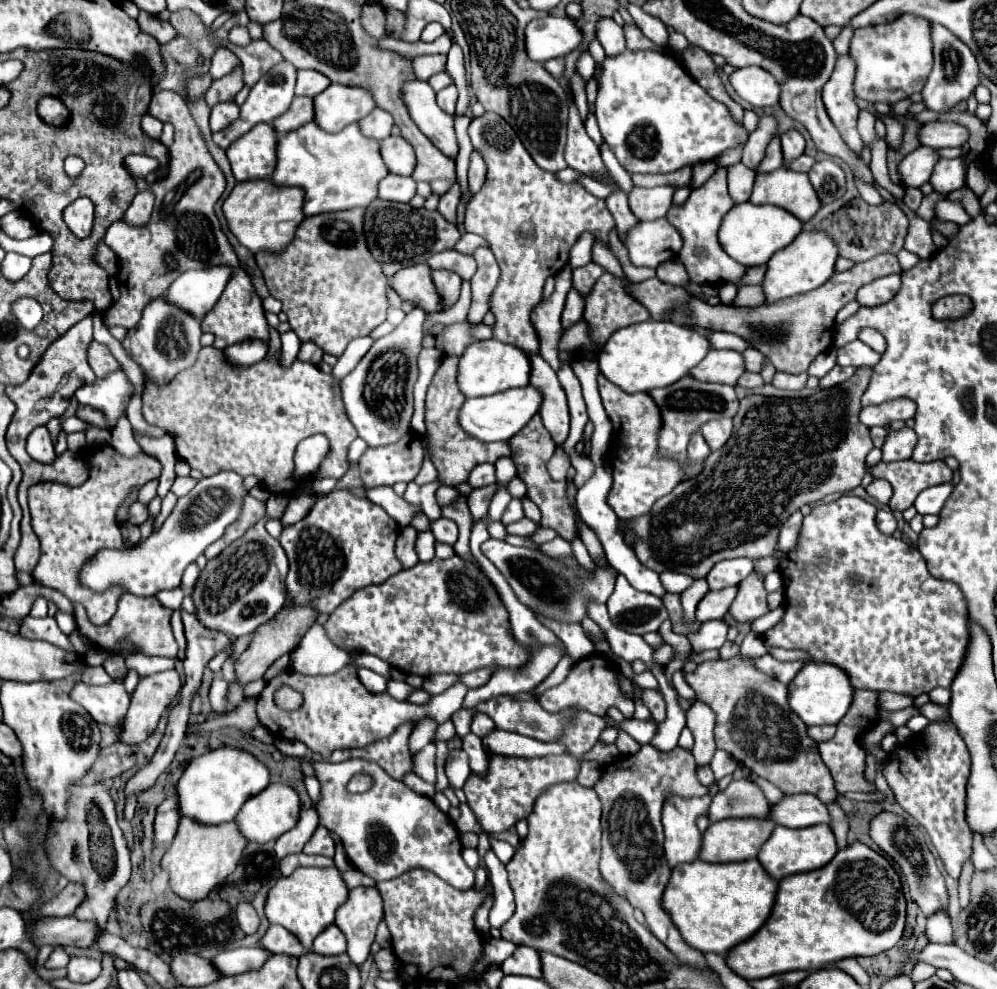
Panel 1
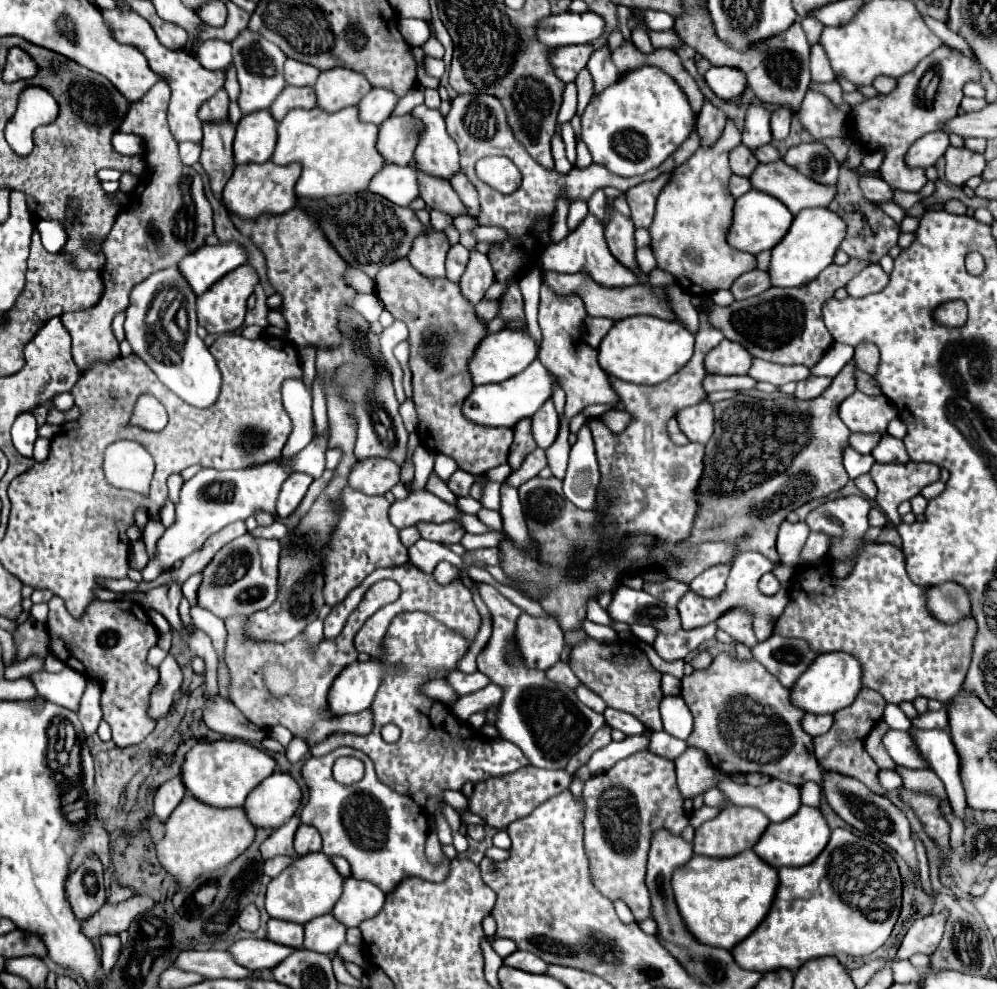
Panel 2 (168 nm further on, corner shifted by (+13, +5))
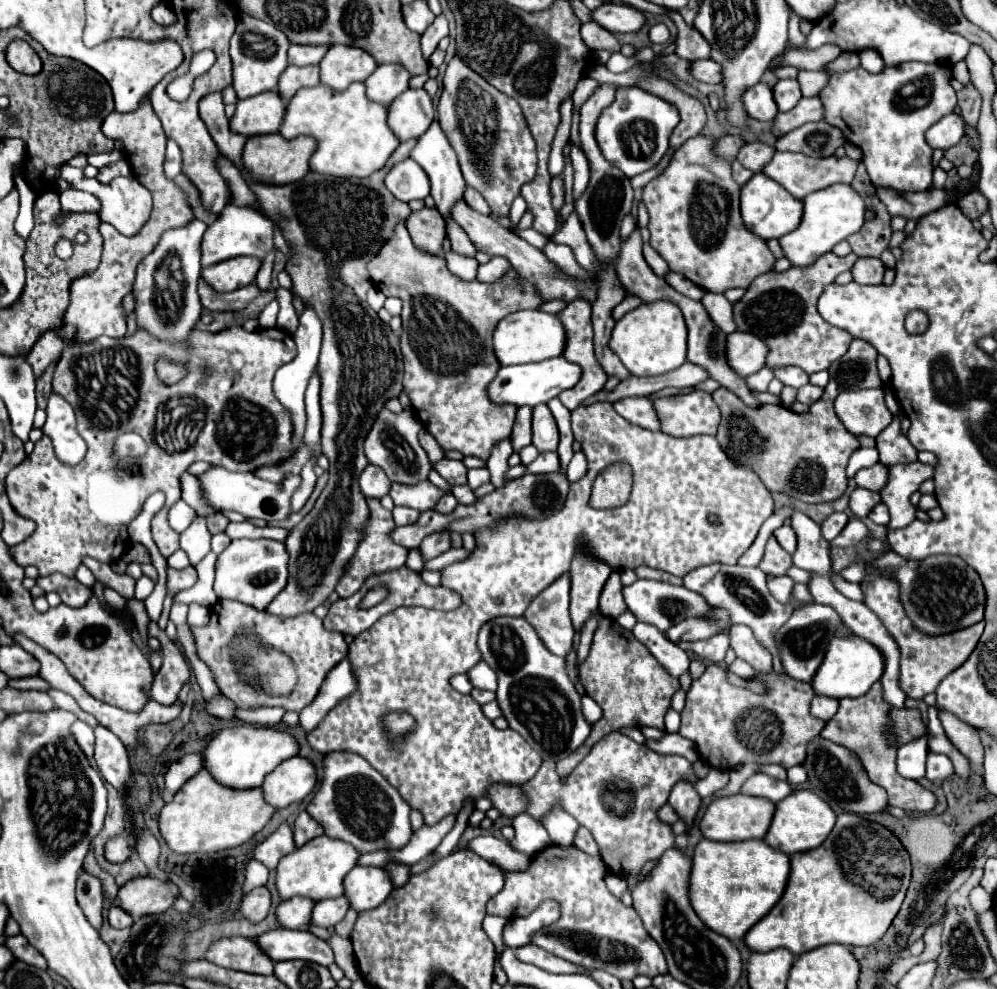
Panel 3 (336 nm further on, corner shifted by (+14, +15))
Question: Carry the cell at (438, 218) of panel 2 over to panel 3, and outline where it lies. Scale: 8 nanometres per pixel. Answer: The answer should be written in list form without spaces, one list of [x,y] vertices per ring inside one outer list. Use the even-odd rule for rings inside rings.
[[[449,220],[449,224],[447,224],[447,236],[449,236],[449,240],[451,240],[451,250],[453,250],[453,252],[457,252],[457,254],[461,254],[461,256],[469,256],[469,258],[473,258],[473,256],[477,254],[475,246],[473,246],[471,240],[465,236],[465,232],[457,226],[457,222]]]

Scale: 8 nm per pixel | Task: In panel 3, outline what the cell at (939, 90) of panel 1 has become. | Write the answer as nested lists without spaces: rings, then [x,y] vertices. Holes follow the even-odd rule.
[[[905,62],[893,68],[885,68],[879,74],[865,72],[865,68],[855,68],[849,72],[825,70],[829,84],[819,92],[819,98],[825,108],[823,120],[843,128],[845,140],[863,150],[863,164],[867,166],[869,178],[877,188],[889,188],[897,194],[905,192],[923,192],[933,188],[933,148],[925,140],[925,132],[939,122],[943,116],[951,114],[957,106],[955,90],[949,84],[951,70],[939,64],[927,62]]]

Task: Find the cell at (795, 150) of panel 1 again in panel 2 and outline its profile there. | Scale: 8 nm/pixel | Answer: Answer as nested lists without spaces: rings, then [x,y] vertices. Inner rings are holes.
[[[780,106],[780,108],[772,114],[770,126],[772,126],[772,136],[774,136],[774,140],[786,140],[786,138],[788,138],[790,118],[792,118],[792,112],[790,112],[786,106]]]

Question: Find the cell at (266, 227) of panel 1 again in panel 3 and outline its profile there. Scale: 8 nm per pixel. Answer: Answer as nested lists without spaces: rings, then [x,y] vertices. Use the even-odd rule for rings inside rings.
[[[279,132],[273,136],[253,136],[253,140],[247,140],[243,148],[243,164],[259,182],[293,184],[309,172],[309,156],[313,156],[315,148],[317,142],[313,136],[297,136],[293,140],[285,140]]]

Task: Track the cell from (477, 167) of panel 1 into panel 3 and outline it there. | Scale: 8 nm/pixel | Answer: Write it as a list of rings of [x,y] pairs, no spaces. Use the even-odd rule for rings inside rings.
[[[467,188],[465,190],[465,202],[475,210],[475,212],[481,212],[481,214],[491,214],[491,208],[489,208],[489,204],[483,200],[483,196],[477,192],[477,190],[473,190],[473,188]]]

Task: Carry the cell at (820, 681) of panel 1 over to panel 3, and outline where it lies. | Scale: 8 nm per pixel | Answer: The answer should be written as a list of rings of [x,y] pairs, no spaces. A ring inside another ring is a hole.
[[[845,636],[845,638],[833,638],[827,656],[817,670],[817,676],[813,680],[813,690],[815,694],[831,696],[831,698],[857,698],[863,696],[883,674],[885,668],[885,658],[877,646],[867,642],[865,638],[857,636]]]

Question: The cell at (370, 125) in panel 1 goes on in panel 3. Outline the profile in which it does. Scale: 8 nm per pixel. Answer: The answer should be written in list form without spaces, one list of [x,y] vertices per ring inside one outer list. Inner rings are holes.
[[[379,64],[365,80],[367,96],[379,104],[391,104],[401,92],[409,88],[409,70],[401,64]]]

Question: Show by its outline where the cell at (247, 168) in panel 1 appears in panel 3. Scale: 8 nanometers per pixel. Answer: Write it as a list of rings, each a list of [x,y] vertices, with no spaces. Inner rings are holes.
[[[277,90],[263,92],[249,100],[237,102],[237,112],[231,120],[231,130],[243,136],[273,134],[279,130],[285,116],[285,100]]]

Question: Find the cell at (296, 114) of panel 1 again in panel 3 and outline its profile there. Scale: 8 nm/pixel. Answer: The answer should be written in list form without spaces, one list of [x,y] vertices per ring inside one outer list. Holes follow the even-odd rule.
[[[289,64],[289,68],[285,68],[285,72],[281,74],[277,90],[281,96],[285,96],[285,100],[289,100],[295,96],[299,88],[317,86],[317,84],[319,84],[319,66],[313,64],[309,68],[297,68]]]

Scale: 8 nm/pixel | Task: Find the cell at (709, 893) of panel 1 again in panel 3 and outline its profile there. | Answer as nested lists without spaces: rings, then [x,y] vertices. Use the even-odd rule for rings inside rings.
[[[703,838],[693,856],[691,904],[707,928],[733,942],[741,940],[779,902],[789,870],[789,856],[771,848],[765,840],[713,842]]]

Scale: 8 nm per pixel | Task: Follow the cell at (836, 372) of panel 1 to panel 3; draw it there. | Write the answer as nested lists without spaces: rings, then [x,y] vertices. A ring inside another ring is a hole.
[[[807,384],[807,386],[803,386],[803,388],[797,390],[797,400],[799,400],[801,404],[805,404],[805,406],[811,406],[813,402],[817,402],[817,400],[821,398],[821,394],[823,394],[823,390],[821,390],[819,386]]]

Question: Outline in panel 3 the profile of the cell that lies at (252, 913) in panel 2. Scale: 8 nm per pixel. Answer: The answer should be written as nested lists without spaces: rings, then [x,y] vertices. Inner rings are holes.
[[[261,886],[243,898],[241,914],[251,922],[261,922],[267,916],[269,906],[271,906],[271,892],[265,886]]]

